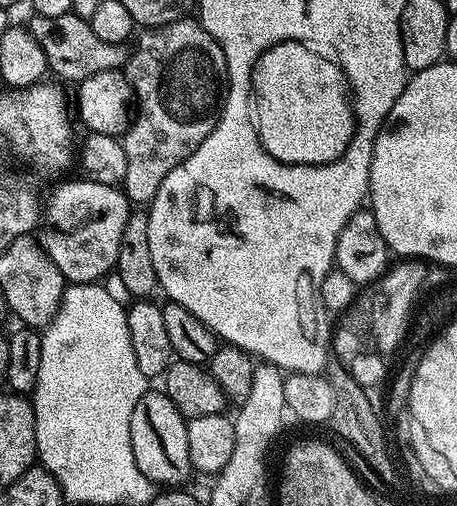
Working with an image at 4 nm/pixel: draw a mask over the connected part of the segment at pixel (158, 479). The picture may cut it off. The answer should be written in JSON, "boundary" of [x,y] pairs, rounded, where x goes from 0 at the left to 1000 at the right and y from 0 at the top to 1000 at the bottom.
{"boundary":[[[322,773],[287,812],[287,891],[313,939],[344,962],[396,962],[427,929],[409,891],[409,828],[357,773]]]}

